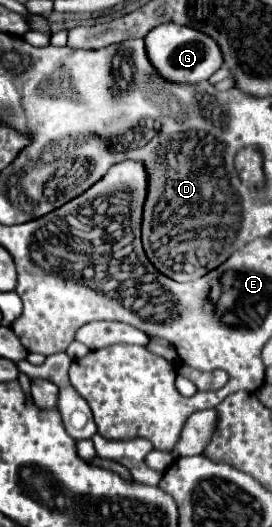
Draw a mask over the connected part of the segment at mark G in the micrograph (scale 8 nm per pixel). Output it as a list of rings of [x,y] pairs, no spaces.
[[[163,24],[163,26],[153,28],[145,36],[145,50],[147,50],[149,62],[153,64],[153,68],[157,68],[157,74],[161,74],[161,78],[175,82],[175,84],[203,82],[213,72],[217,72],[223,64],[221,50],[209,36],[205,36],[199,30],[177,26],[177,24]]]

